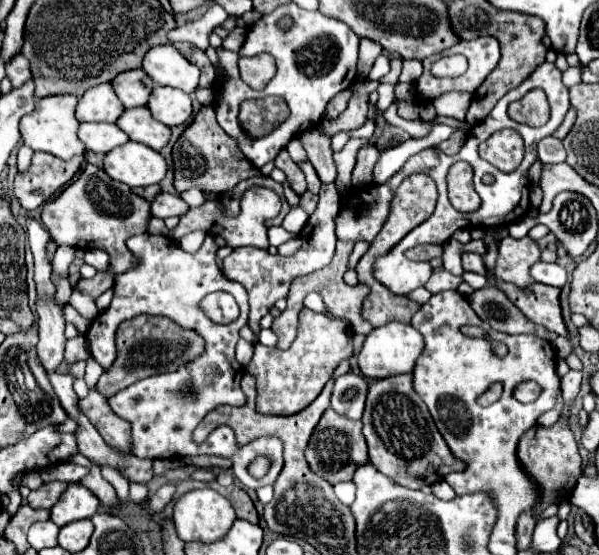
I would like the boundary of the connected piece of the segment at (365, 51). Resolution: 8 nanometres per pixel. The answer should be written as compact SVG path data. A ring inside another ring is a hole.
M361 39L359 43L359 63L357 63L357 79L365 79L373 61L377 59L377 55L383 53L383 47L373 43L371 39Z

